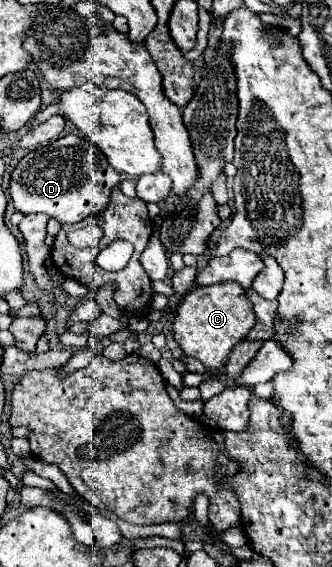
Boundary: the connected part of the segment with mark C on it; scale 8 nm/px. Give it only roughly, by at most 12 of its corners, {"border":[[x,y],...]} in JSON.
{"border":[[235,282],[183,296],[173,338],[207,370],[225,366],[255,314]]}

